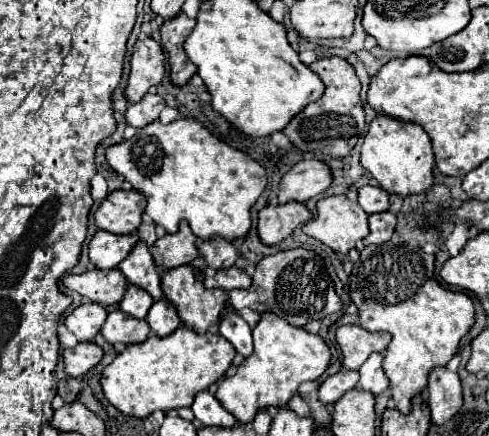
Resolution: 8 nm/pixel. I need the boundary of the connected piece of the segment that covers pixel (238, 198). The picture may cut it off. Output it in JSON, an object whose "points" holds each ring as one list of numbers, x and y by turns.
{"points":[[176,119,168,125,154,121,136,131,128,141,116,143,106,149,108,165,120,173,136,191,140,191,148,205,146,215,166,229,166,233,176,233,178,223,186,219,200,239,210,239,212,235,222,235,228,241,248,235,250,229,250,207,256,203,266,187,266,171,246,153,226,145,210,133,210,129,196,119]]}

